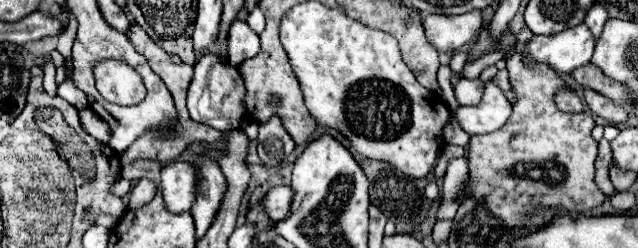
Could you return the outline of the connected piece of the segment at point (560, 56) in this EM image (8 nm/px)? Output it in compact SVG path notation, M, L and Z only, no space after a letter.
M580 24L576 28L562 30L560 34L552 36L532 36L524 50L524 64L534 68L538 64L546 64L548 68L556 70L566 82L570 74L590 62L594 52L594 38L590 30Z

